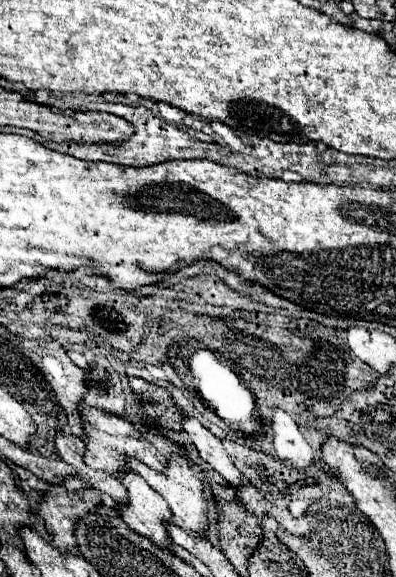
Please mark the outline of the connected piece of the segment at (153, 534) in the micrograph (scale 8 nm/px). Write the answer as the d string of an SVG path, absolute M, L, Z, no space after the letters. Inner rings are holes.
M130 468L126 472L120 472L118 478L128 490L126 510L118 512L120 518L138 534L150 538L154 544L170 548L168 532L164 528L164 522L170 520L166 500L158 492L154 492L138 472L132 472Z

